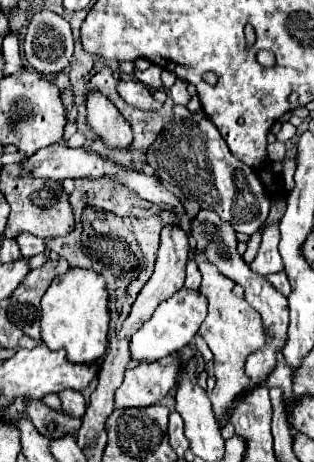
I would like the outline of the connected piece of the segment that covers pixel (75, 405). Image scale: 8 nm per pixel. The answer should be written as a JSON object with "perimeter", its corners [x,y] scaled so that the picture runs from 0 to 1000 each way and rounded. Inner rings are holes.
{"perimeter":[[[201,844],[188,853],[194,870],[201,870],[201,887],[239,905],[258,905],[271,896],[271,861],[258,848],[239,844]]]}

